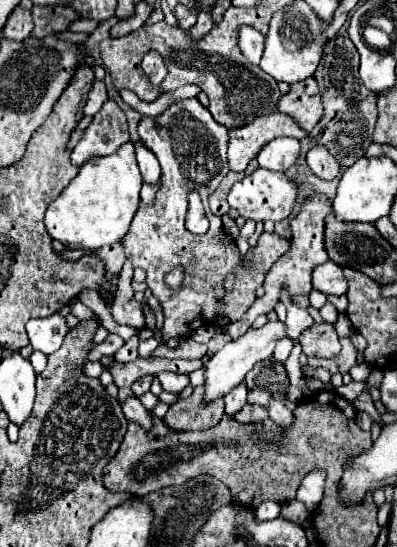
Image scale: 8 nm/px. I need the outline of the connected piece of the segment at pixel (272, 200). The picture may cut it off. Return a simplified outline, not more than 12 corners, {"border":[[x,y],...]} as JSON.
{"border":[[259,166],[231,188],[227,202],[247,220],[291,214],[297,186]]}

